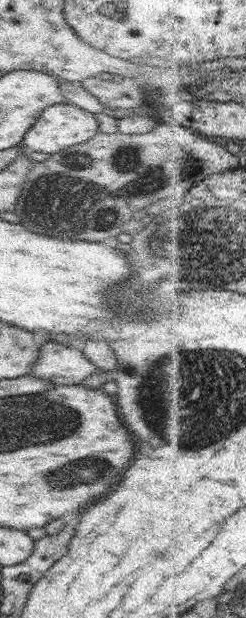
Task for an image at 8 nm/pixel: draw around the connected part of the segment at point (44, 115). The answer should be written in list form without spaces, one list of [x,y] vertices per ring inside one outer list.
[[[71,102],[58,103],[50,105],[41,112],[33,127],[28,129],[21,145],[28,151],[41,151],[51,155],[62,149],[89,141],[99,131],[98,119],[93,113]]]

